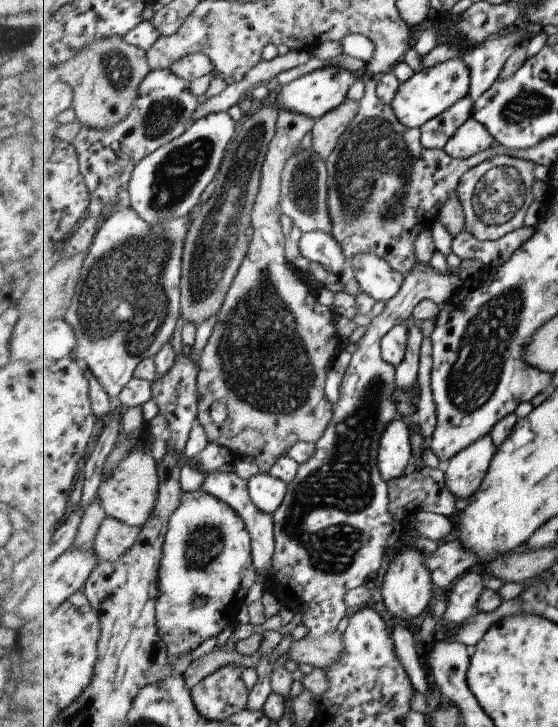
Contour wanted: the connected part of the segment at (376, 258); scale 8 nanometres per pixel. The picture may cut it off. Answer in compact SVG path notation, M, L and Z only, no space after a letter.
M373 252L351 258L348 267L349 275L358 281L360 291L367 292L376 301L385 303L399 294L406 278L383 256Z

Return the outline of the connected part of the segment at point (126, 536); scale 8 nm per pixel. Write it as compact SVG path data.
M108 516L99 528L93 549L100 561L115 562L136 546L141 531L142 527Z

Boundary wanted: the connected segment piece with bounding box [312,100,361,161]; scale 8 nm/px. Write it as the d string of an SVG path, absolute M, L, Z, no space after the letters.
M348 100L343 102L339 108L316 119L312 130L313 148L323 160L326 161L335 150L341 136L351 126L360 108L359 100Z

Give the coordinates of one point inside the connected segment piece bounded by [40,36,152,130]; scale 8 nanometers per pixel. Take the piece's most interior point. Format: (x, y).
(106, 76)

